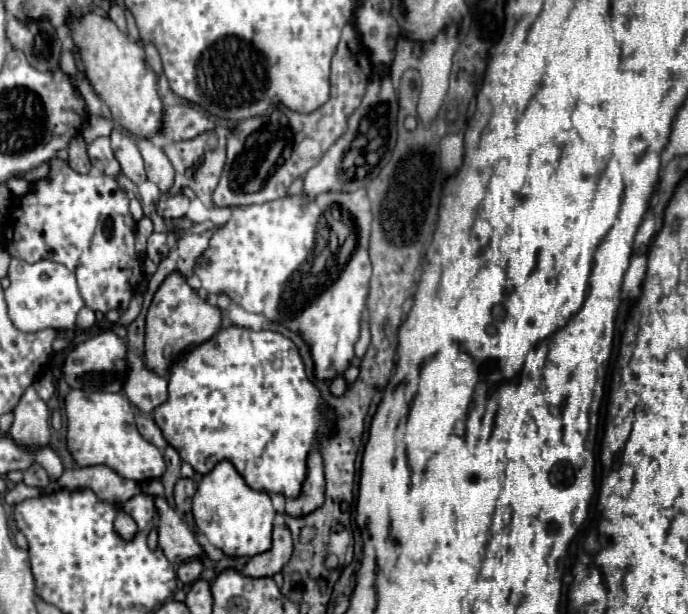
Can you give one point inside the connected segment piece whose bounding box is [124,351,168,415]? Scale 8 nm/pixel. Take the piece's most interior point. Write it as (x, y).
(146, 390)

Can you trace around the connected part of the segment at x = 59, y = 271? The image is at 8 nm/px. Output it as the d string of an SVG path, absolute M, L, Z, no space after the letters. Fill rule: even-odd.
M12 259L8 279L10 287L4 291L8 315L20 331L40 331L46 327L74 329L76 315L84 307L84 301L78 293L76 277L72 271L54 261L38 261L30 265L22 259Z

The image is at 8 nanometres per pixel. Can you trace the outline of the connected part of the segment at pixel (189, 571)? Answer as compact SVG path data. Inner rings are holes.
M188 561L178 567L178 579L182 583L194 583L202 573L202 561Z

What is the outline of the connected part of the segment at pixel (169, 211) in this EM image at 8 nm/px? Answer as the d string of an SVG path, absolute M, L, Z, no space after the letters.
M168 195L168 197L162 197L158 203L156 203L156 211L160 217L164 219L180 219L186 215L188 211L188 197L186 195Z

